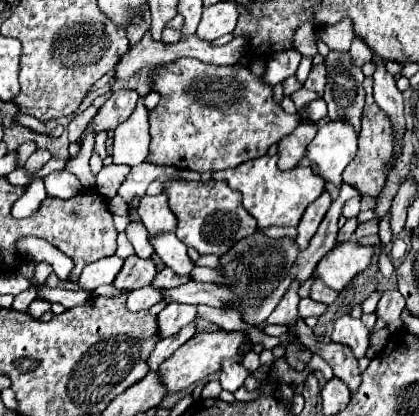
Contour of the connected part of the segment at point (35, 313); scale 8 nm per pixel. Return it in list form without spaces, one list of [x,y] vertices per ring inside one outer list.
[[[34,299],[34,301],[32,301],[32,305],[28,307],[28,315],[30,315],[30,317],[34,317],[34,319],[40,319],[40,315],[42,315],[42,313],[46,313],[46,311],[50,311],[50,307],[52,307],[52,305],[50,305],[48,301]]]

